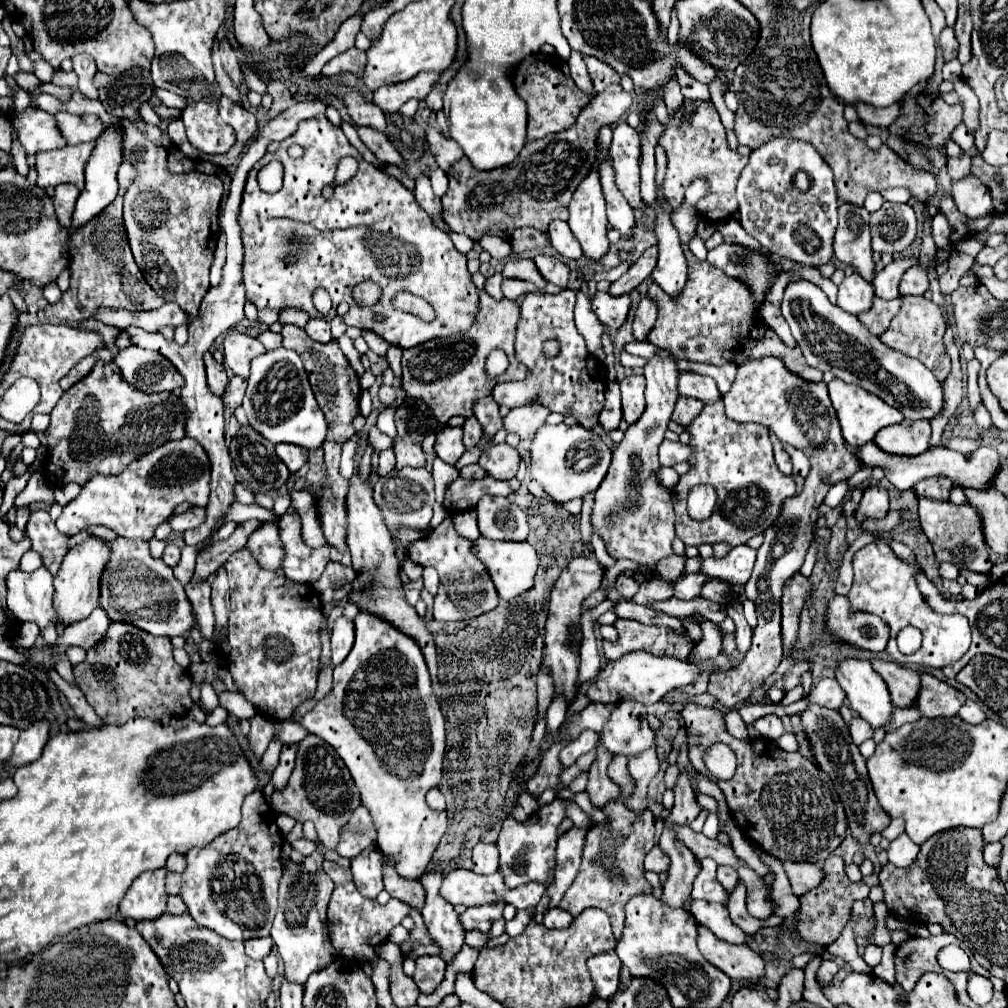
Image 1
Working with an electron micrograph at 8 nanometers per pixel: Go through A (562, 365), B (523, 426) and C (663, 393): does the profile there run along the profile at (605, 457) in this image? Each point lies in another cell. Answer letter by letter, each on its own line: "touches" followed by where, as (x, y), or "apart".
A: touches (585, 427)
B: touches (536, 430)
C: touches (606, 474)

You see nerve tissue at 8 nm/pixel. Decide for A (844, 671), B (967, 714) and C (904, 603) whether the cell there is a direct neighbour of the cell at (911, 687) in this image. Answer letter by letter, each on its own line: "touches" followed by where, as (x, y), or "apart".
A: touches (883, 682)
B: apart
C: touches (896, 661)

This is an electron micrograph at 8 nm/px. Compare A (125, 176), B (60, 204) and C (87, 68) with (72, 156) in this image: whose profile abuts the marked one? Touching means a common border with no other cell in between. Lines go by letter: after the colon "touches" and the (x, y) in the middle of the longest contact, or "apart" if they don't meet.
A: apart
B: touches (71, 184)
C: apart

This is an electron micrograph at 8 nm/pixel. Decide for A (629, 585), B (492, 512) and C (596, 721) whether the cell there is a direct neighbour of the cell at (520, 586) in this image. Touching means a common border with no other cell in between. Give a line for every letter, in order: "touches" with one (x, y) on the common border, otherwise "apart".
A: apart
B: touches (501, 539)
C: apart

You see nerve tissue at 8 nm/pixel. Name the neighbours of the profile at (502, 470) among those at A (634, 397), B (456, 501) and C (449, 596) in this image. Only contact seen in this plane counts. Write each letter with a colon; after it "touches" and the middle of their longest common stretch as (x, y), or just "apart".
A: apart
B: touches (498, 479)
C: apart

